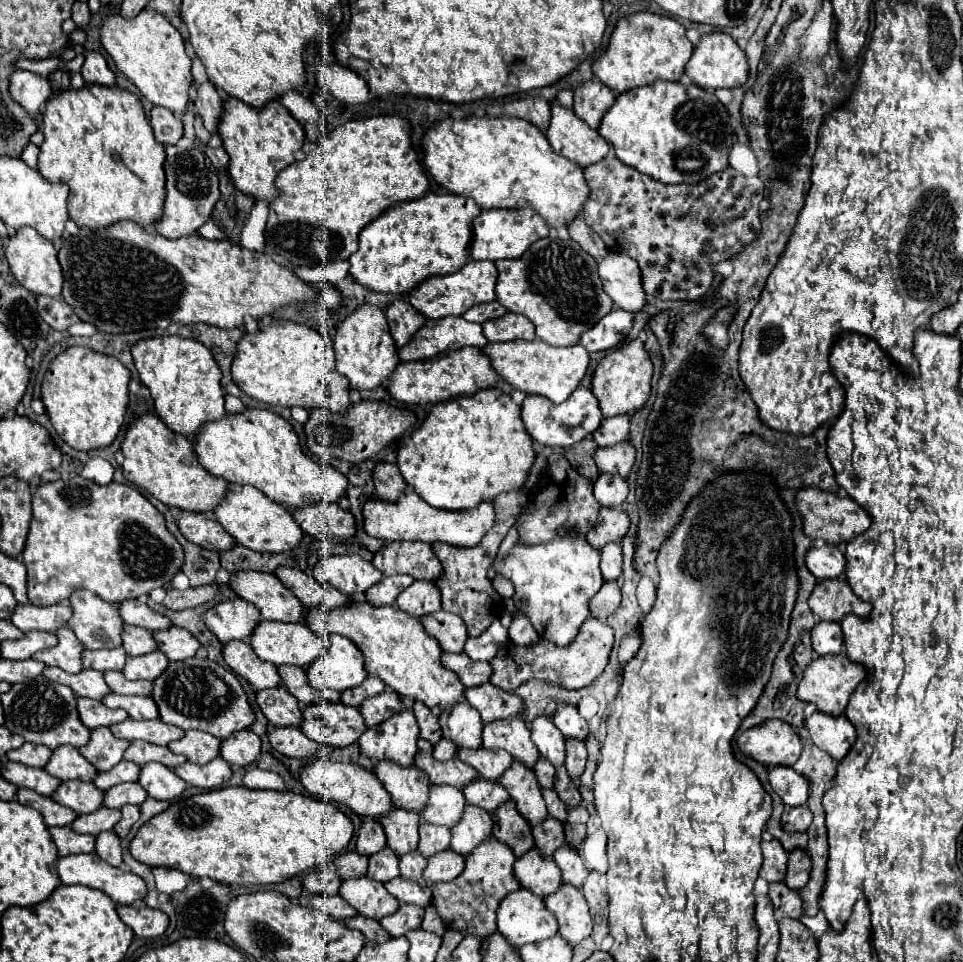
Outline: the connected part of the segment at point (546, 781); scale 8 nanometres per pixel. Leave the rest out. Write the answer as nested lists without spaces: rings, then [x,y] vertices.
[[[539,757],[539,759],[537,759],[533,771],[535,771],[535,777],[537,777],[537,781],[539,781],[539,785],[541,785],[543,789],[551,789],[551,787],[553,787],[555,767],[553,767],[545,757]]]

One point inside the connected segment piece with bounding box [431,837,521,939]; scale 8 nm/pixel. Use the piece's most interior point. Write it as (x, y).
(468, 904)

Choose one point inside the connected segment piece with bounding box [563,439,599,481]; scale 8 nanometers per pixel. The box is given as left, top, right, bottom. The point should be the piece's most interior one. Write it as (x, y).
(580, 455)

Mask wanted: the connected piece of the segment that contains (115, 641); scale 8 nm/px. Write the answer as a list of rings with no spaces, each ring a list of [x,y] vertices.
[[[77,589],[75,593],[71,593],[69,603],[73,609],[73,615],[69,619],[69,627],[77,635],[77,639],[83,643],[85,649],[111,649],[111,647],[121,645],[119,633],[123,629],[123,621],[119,617],[119,611],[115,605],[95,597],[95,593],[89,593],[87,589]]]

